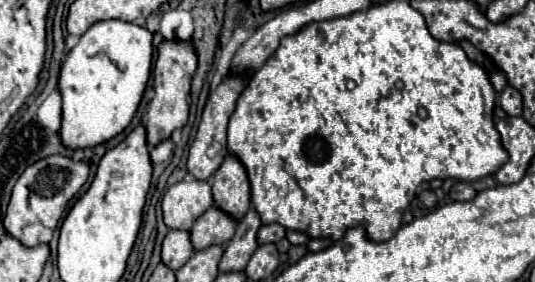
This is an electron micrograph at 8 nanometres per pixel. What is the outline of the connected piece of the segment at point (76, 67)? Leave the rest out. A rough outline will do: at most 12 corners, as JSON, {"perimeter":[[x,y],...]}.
{"perimeter":[[92,24],[60,72],[64,146],[134,118],[152,32]]}

